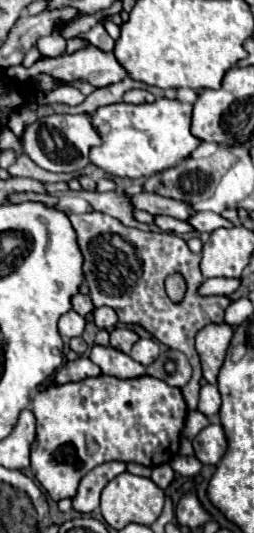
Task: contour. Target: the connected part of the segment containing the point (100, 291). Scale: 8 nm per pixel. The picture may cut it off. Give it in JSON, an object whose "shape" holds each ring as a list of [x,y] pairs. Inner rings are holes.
{"shape":[[[101,212],[69,214],[69,220],[77,232],[77,244],[83,254],[85,284],[89,286],[93,304],[97,308],[113,308],[119,322],[143,326],[161,344],[187,354],[195,376],[191,376],[189,384],[185,384],[181,392],[189,410],[197,410],[203,376],[199,356],[195,352],[195,336],[209,324],[221,324],[225,308],[233,300],[227,296],[197,296],[197,288],[205,282],[199,270],[201,256],[191,252],[187,242],[171,232],[143,232],[137,228],[127,228],[117,218]],[[173,272],[181,272],[187,280],[187,294],[181,304],[169,302],[163,288],[163,280]]]}

